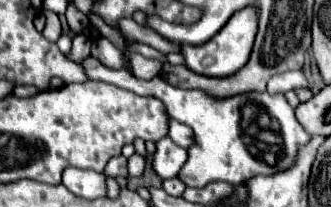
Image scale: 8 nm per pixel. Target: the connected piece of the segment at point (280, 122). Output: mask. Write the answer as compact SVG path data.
M92 56L80 64L84 66L90 80L110 82L124 90L136 92L138 96L162 100L170 118L194 130L194 144L188 148L188 160L178 174L178 178L192 188L202 188L214 180L236 186L258 174L270 175L286 170L286 166L292 166L294 162L298 144L306 144L310 140L310 134L296 120L294 108L288 104L284 94L246 92L230 98L214 98L202 90L170 86L160 76L154 76L152 80L140 80L126 70L110 70Z

